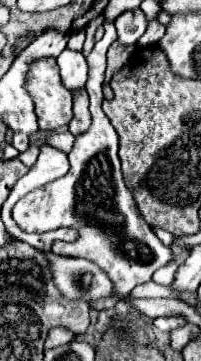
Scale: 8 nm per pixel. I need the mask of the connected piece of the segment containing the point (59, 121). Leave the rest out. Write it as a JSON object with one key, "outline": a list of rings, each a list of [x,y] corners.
{"outline":[[[41,58],[31,64],[27,90],[35,100],[41,130],[57,130],[71,122],[73,96],[59,80],[55,58]]]}

